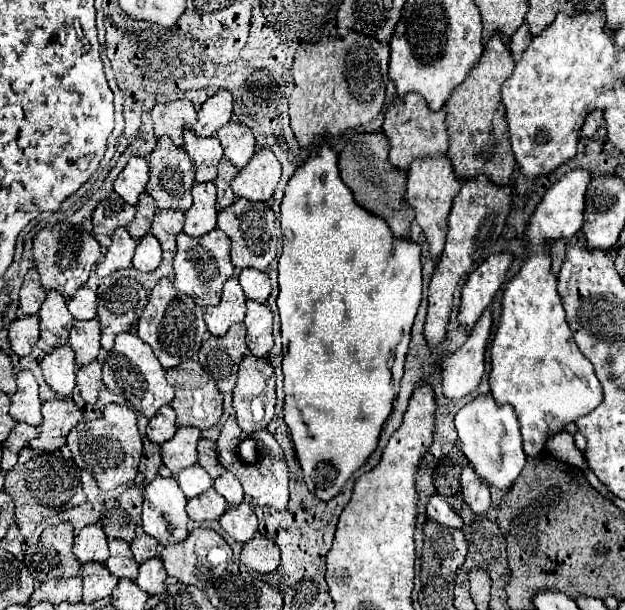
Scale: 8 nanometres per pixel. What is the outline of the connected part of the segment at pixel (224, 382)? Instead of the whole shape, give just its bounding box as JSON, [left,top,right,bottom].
[199,324,248,394]

